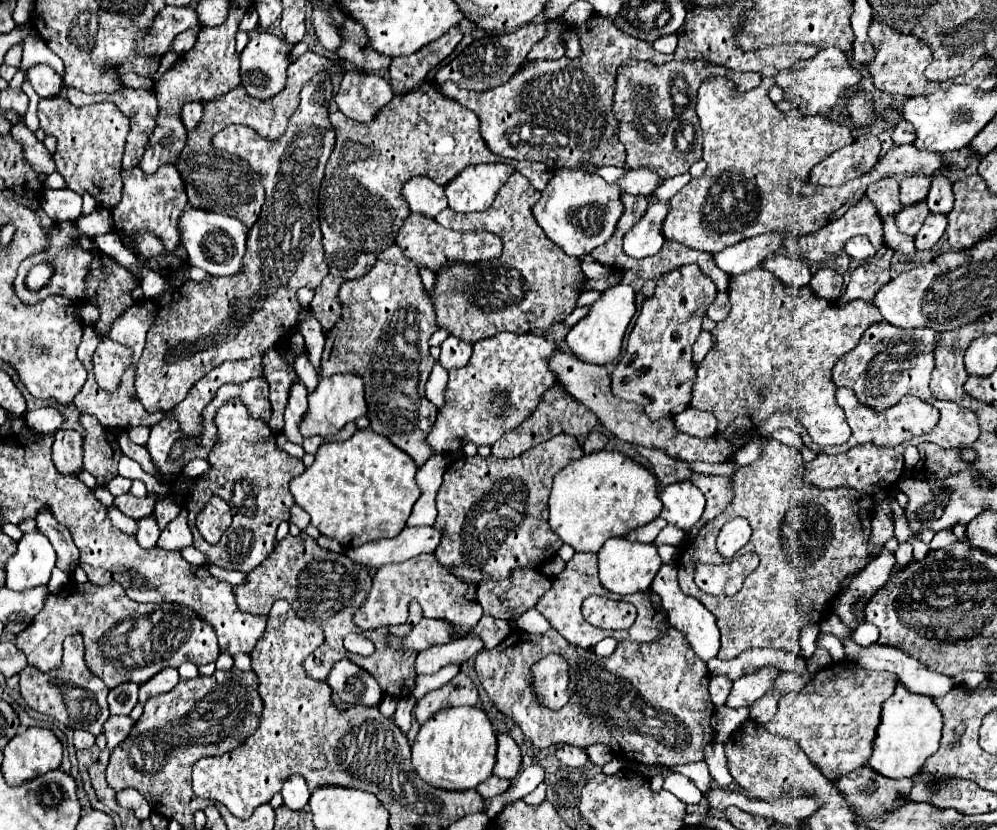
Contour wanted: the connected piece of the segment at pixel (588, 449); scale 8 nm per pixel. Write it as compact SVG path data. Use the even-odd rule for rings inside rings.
M592 431L592 433L586 437L586 441L584 441L584 453L596 453L596 451L604 449L606 443L608 443L608 437L606 437L604 433Z

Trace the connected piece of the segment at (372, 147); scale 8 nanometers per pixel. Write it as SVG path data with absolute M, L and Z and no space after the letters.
M428 81L414 93L394 97L392 103L368 123L352 121L340 111L330 113L330 121L336 129L336 145L326 163L326 175L320 187L320 229L330 273L342 279L360 279L366 275L374 267L378 255L396 241L398 229L410 215L408 203L402 197L402 183L416 175L424 175L432 177L438 185L448 185L468 165L502 161L502 157L492 155L482 141L474 113L440 95L436 85Z

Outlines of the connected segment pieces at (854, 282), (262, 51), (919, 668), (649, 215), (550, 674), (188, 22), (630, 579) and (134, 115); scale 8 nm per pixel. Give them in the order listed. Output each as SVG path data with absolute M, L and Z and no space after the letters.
M880 259L880 261L868 261L864 265L860 265L858 269L852 271L852 279L846 287L846 293L842 293L842 297L838 299L840 305L846 305L854 299L862 299L872 303L876 291L880 291L882 285L886 285L890 281L890 271L888 271L888 259Z
M258 31L254 35L250 35L250 41L246 45L246 49L240 55L242 67L240 67L240 75L242 75L242 85L248 91L250 97L260 99L260 101L268 101L274 95L278 95L284 85L286 85L286 69L290 65L288 53L290 53L292 45L284 43L284 39L268 33L268 31Z
M846 639L842 641L844 643L844 649L846 649L846 659L850 663L856 663L864 669L872 669L872 671L890 671L898 677L898 681L906 687L906 691L914 693L914 695L928 695L928 697L942 697L946 695L952 687L954 687L954 681L950 677L944 677L936 671L930 671L928 667L924 667L918 659L906 655L904 651L900 649L894 649L894 647L884 647L884 645L872 645L872 647L860 647L854 639Z
M658 201L650 203L646 215L642 221L638 221L626 235L622 249L632 259L644 259L650 255L656 255L660 247L664 245L664 239L660 239L660 223L664 221L668 205Z
M546 655L532 665L532 691L542 705L552 711L562 709L570 701L568 693L568 661L562 655Z
M164 7L148 27L146 37L136 41L136 55L166 55L172 39L190 29L198 27L198 15L192 7Z
M608 539L608 543L598 553L600 581L602 585L618 595L630 595L638 591L646 591L660 569L660 555L652 543L632 543L626 539Z
M68 89L66 97L70 99L72 105L86 105L86 103L100 103L100 101L112 101L120 111L124 111L124 115L128 115L130 119L130 133L126 139L125 151L122 158L122 167L136 167L140 163L140 155L144 153L144 147L148 143L148 135L152 135L154 127L156 127L156 115L158 115L158 103L152 91L146 89L122 89L116 93L94 93L94 95L86 95L80 89Z

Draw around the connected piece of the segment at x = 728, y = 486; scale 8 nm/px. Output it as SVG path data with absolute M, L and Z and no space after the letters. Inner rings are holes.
M694 475L690 479L706 497L706 509L704 509L704 515L702 519L686 531L684 535L684 541L678 545L682 551L684 551L684 543L690 545L692 539L698 535L698 531L708 523L712 521L714 517L718 517L726 505L734 499L734 493L732 493L732 475Z

